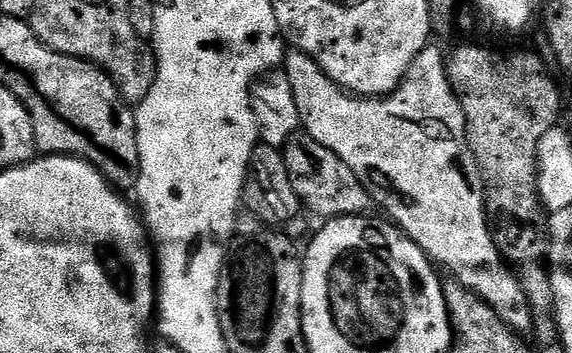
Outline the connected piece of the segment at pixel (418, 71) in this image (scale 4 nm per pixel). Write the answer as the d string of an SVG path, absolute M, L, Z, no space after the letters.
M435 45L426 46L412 61L408 73L402 79L402 84L391 94L381 97L351 95L349 91L344 90L340 85L336 85L336 81L332 81L332 77L328 77L328 73L324 73L324 69L320 69L320 65L316 65L316 61L312 57L308 57L302 51L293 49L287 50L284 55L284 70L289 83L292 85L292 94L296 97L296 109L300 109L300 127L305 134L310 135L316 141L320 141L320 145L324 145L324 149L332 149L332 153L336 153L336 157L340 157L340 161L344 161L344 165L348 165L348 169L352 169L356 173L356 177L366 186L366 192L370 194L371 200L373 200L377 206L379 203L379 205L387 211L383 212L409 235L410 240L412 240L431 261L437 264L439 268L447 267L447 269L454 274L451 276L453 276L457 282L463 283L469 291L475 291L476 294L498 314L506 325L517 334L526 337L533 332L534 314L528 305L528 297L524 297L524 289L520 285L517 275L514 274L510 264L502 258L502 253L494 240L494 233L490 226L490 221L486 217L486 188L482 181L480 169L476 165L476 157L470 148L470 142L466 140L466 118L464 117L464 109L452 89L450 78L446 72L447 56L444 54L444 51L442 55L441 49L434 46Z

